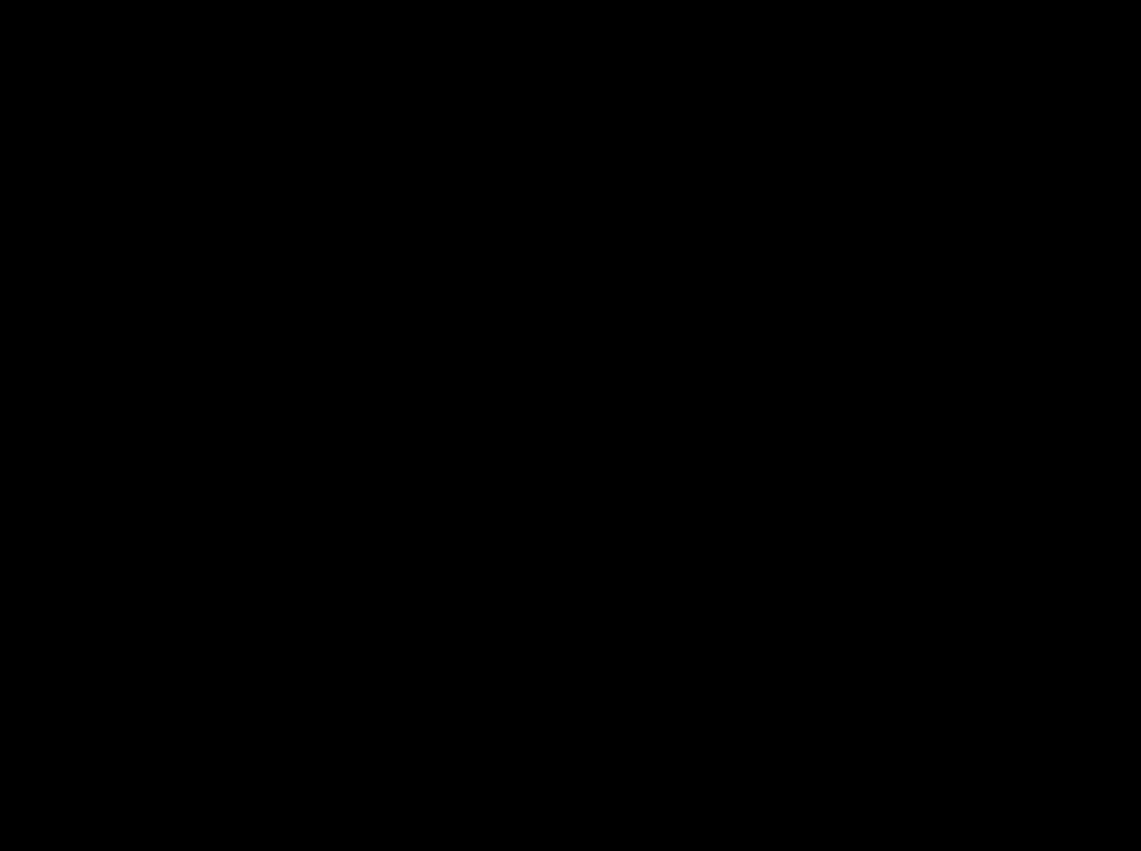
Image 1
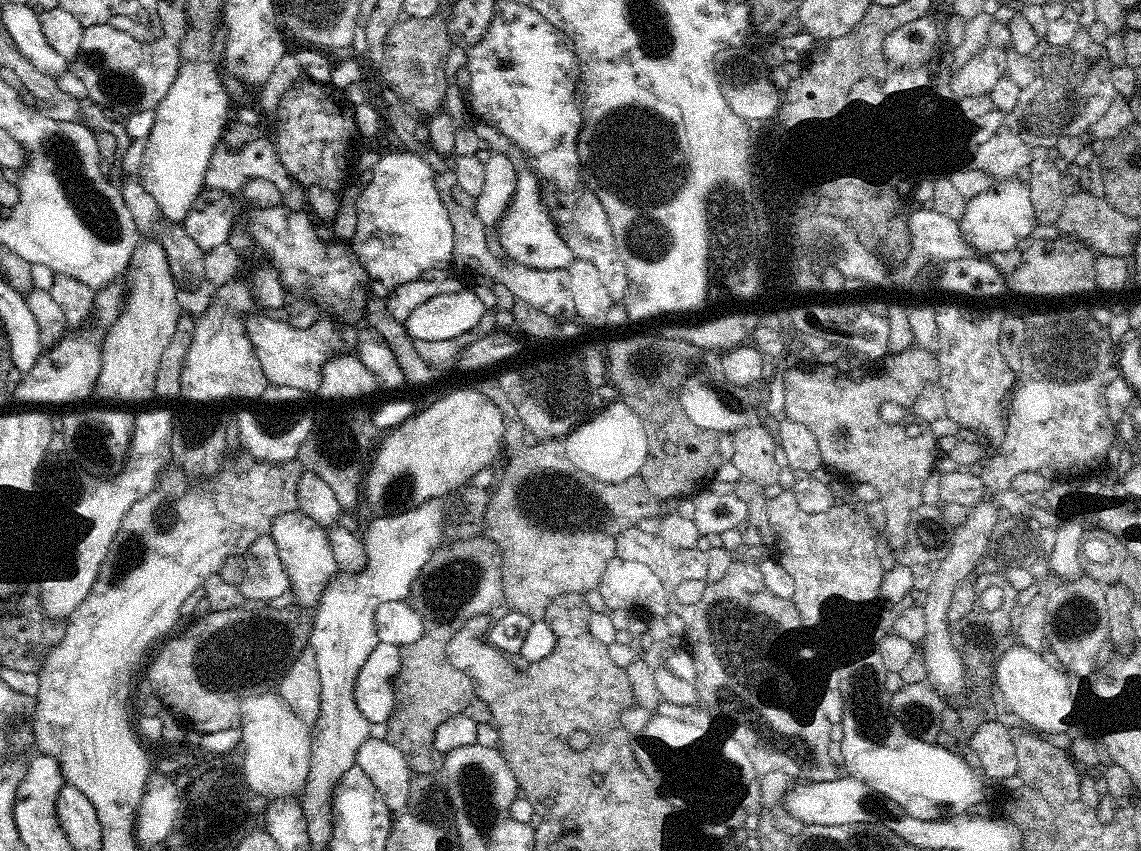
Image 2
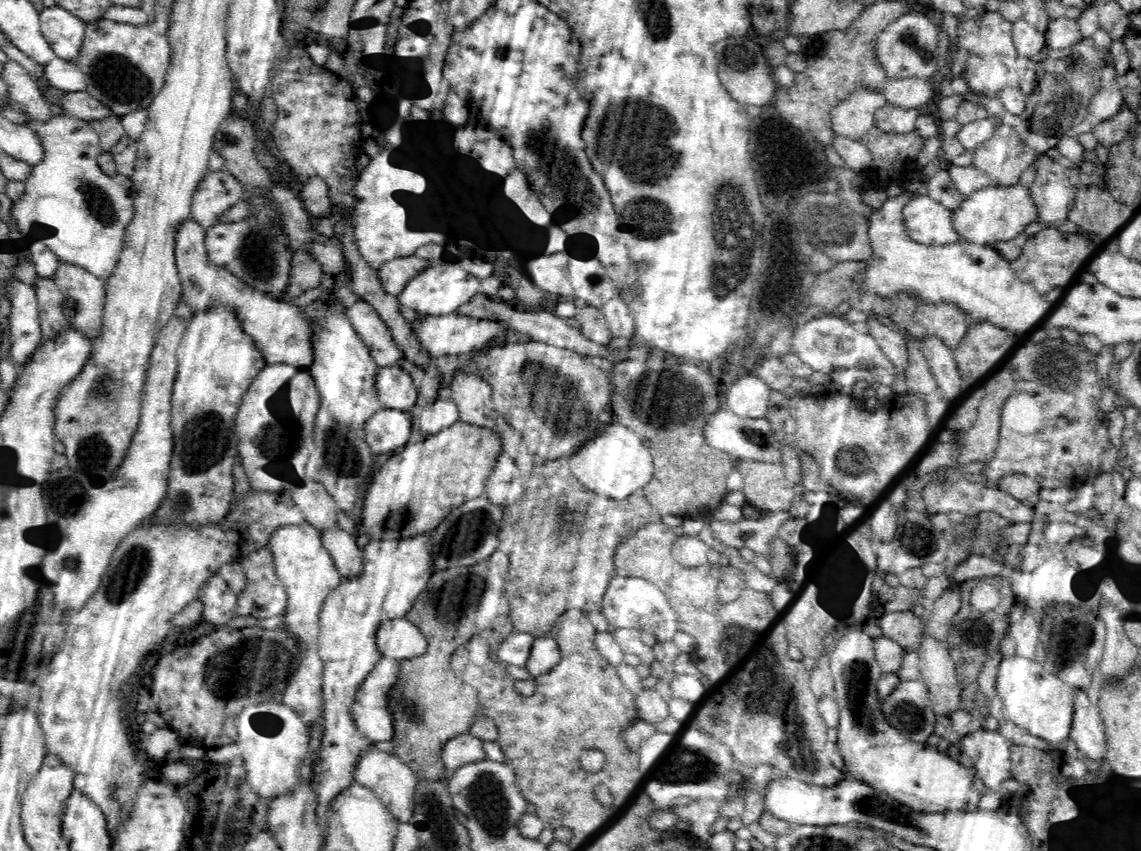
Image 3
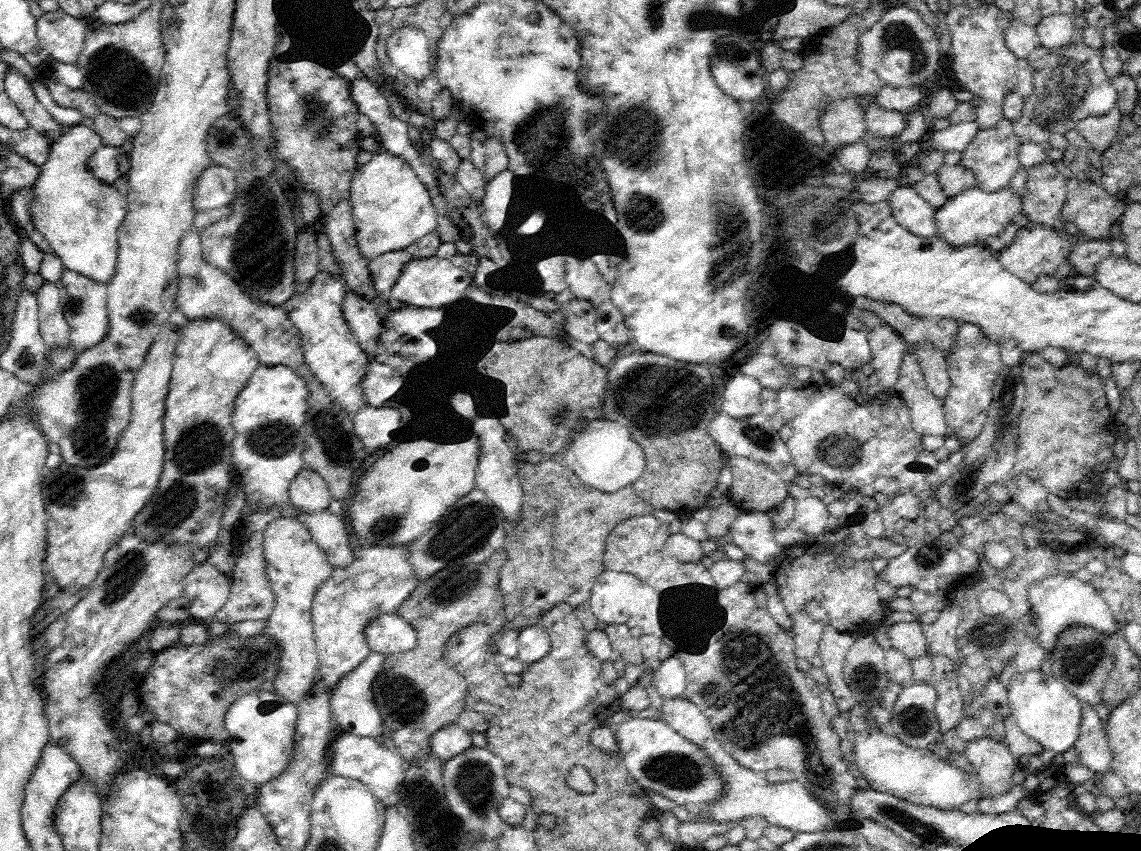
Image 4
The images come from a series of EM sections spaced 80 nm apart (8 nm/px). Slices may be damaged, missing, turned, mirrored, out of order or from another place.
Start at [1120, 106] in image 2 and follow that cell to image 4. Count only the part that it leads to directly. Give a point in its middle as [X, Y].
[1100, 132]

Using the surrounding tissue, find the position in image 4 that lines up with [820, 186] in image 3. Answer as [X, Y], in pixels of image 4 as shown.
[815, 181]

